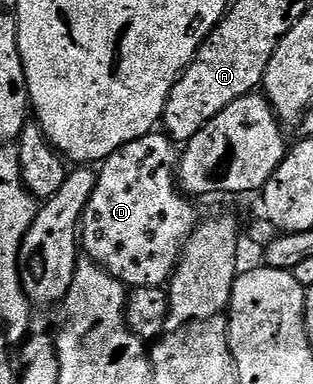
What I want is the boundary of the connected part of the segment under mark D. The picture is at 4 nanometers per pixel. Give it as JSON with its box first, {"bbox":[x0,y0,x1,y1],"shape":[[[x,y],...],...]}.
{"bbox":[79,131,199,288],"shape":[[[154,131],[132,140],[100,164],[95,191],[85,208],[79,230],[81,247],[90,260],[128,288],[168,286],[181,261],[181,253],[199,224],[196,207],[179,188],[178,169],[178,142],[164,131]]]}

